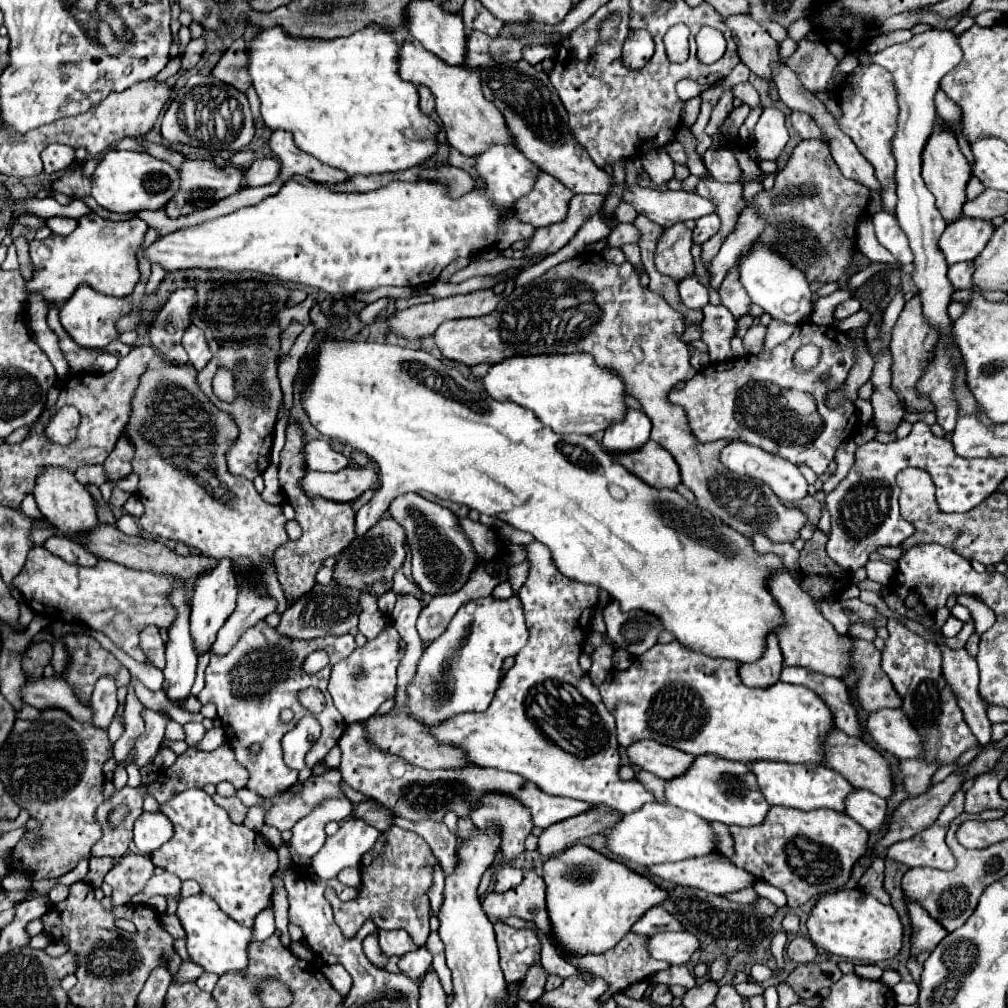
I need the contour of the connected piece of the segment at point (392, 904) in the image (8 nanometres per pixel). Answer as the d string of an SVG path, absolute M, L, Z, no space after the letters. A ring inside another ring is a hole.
M396 825L380 833L376 845L360 861L362 885L358 897L343 902L338 899L331 887L325 890L325 897L333 909L334 920L342 929L342 933L346 937L354 937L360 925L366 919L372 919L378 929L406 929L412 935L414 943L422 947L430 933L428 889L432 885L432 873L436 863L438 863L436 857L432 855L428 843L420 835L412 831L404 831Z

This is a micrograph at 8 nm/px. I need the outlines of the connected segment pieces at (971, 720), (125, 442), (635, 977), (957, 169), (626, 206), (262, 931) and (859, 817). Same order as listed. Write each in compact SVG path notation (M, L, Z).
M946 645L942 649L942 673L950 683L960 709L964 709L964 719L968 721L972 733L976 735L980 745L988 745L992 741L991 726L984 702L978 695L978 665L964 649L952 651Z
M124 433L114 451L108 455L108 459L104 461L104 467L106 467L106 473L108 473L108 479L114 481L114 479L122 479L126 477L128 473L132 473L132 457L134 457L134 445L132 441L128 439L128 435Z
M628 933L614 949L610 949L608 953L602 953L602 955L584 955L584 957L574 957L570 959L578 969L584 969L584 971L592 971L600 977L604 977L610 985L610 993L620 993L624 991L628 985L636 983L636 981L642 981L642 979L648 979L650 975L662 971L662 969L668 969L670 965L664 963L664 961L654 961L652 957L648 957L648 951L646 951L646 945L644 945L646 937L640 937L640 935L634 935L634 933Z
M936 119L934 123L934 129L932 129L932 135L928 137L926 141L926 147L922 151L922 177L924 177L924 183L926 187L932 191L932 195L936 197L936 207L938 211L942 213L942 217L950 223L954 221L956 217L960 217L960 209L962 209L962 203L966 201L966 183L970 179L970 165L966 161L966 157L962 155L960 147L958 147L958 141L956 141L956 135L948 129L946 121L944 119Z
M622 203L618 209L616 209L616 219L622 221L622 223L632 223L636 219L636 209L630 205L630 203Z
M270 903L268 909L260 911L256 915L254 927L252 927L252 941L264 941L274 933L274 905Z
M852 789L846 797L846 813L866 831L876 833L886 819L886 801L868 789Z

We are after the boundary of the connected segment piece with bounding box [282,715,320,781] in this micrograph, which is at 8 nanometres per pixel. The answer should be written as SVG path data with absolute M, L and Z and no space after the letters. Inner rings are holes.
M306 715L306 717L302 717L302 719L294 725L294 729L288 731L288 733L284 735L284 739L282 739L284 761L286 761L288 767L300 771L300 775L298 775L300 781L308 781L310 775L312 775L312 771L310 771L310 769L306 767L306 763L304 763L304 757L306 757L306 753L308 753L310 747L312 747L312 741L308 739L310 733L312 733L312 731L320 731L320 727L318 727L316 723L318 723L316 717Z

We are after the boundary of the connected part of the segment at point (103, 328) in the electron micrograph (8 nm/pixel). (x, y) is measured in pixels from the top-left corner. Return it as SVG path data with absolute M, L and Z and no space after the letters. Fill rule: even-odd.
M80 285L74 295L62 305L60 309L60 323L66 329L66 333L80 345L80 347L88 347L88 349L102 349L106 347L110 341L114 341L118 337L116 333L116 321L122 315L130 313L130 301L128 299L116 299L116 297L106 297L94 289L90 289L90 285Z

